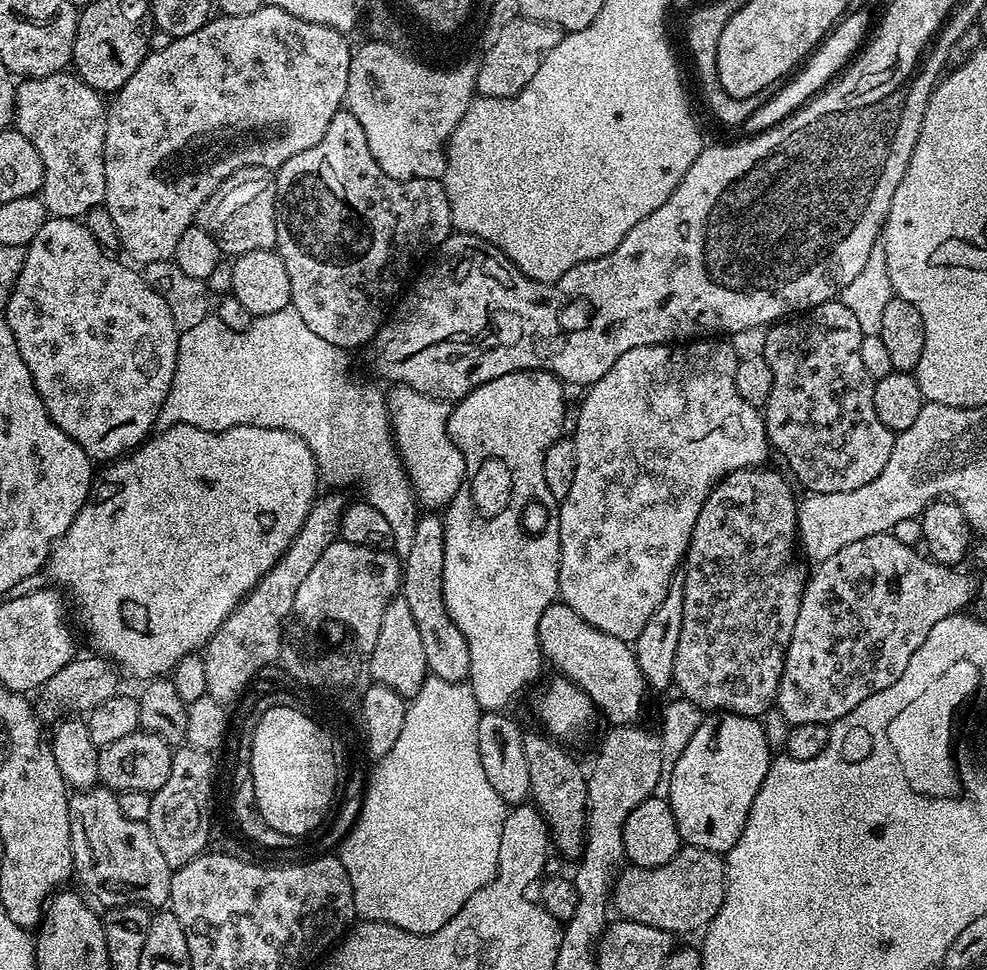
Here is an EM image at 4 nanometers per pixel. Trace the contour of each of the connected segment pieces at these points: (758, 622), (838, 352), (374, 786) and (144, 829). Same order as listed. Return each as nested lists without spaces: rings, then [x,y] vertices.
[[[768,467],[743,468],[724,477],[706,498],[706,502],[702,506],[702,514],[698,514],[698,522],[694,522],[694,530],[688,543],[686,567],[682,572],[685,580],[685,613],[682,614],[682,630],[678,639],[677,654],[674,657],[673,681],[676,688],[680,687],[679,695],[683,699],[689,700],[709,713],[737,712],[743,716],[760,718],[775,705],[786,650],[790,646],[790,638],[794,634],[794,622],[798,622],[798,606],[802,602],[806,583],[806,571],[804,572],[803,566],[796,561],[798,496],[792,493],[791,486],[774,469]]]
[[[840,298],[785,318],[765,331],[765,353],[776,352],[776,357],[770,360],[774,386],[762,409],[768,443],[775,453],[777,450],[782,454],[791,472],[809,493],[849,493],[878,478],[890,460],[895,437],[874,410],[876,381],[866,374],[860,353],[864,336],[858,318],[854,318],[854,310]]]
[[[429,675],[418,690],[418,694],[411,697],[406,722],[402,722],[402,730],[398,734],[398,742],[390,746],[390,754],[379,757],[373,763],[376,765],[373,768],[371,766],[366,787],[363,790],[360,812],[352,828],[338,845],[338,859],[350,878],[356,916],[361,921],[380,920],[383,924],[393,924],[419,936],[429,936],[432,932],[442,930],[442,926],[446,926],[446,922],[450,922],[450,918],[454,918],[454,914],[462,910],[462,906],[470,898],[470,894],[474,894],[474,890],[482,890],[482,886],[486,886],[496,877],[498,842],[502,842],[502,822],[508,817],[510,808],[502,798],[498,798],[494,786],[490,786],[490,781],[486,778],[486,770],[482,770],[482,762],[478,758],[478,722],[481,711],[472,693],[471,683],[448,682]]]
[[[103,786],[73,791],[68,797],[68,809],[75,879],[80,879],[104,903],[105,909],[117,908],[122,903],[122,897],[125,901],[142,904],[149,910],[163,909],[170,898],[174,869],[168,865],[166,858],[162,858],[162,850],[158,850],[158,842],[154,842],[147,823],[126,818],[126,814],[122,814],[122,806],[118,806],[117,793]]]

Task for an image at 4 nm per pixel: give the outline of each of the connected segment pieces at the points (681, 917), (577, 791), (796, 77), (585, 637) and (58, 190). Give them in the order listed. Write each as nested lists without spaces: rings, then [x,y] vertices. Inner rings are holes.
[[[681,847],[670,862],[657,868],[628,866],[615,877],[611,903],[625,920],[642,922],[673,934],[696,932],[707,928],[724,901],[728,879],[724,873],[726,860],[721,853],[705,848]]]
[[[525,735],[524,749],[530,766],[531,803],[548,824],[551,843],[561,857],[579,857],[584,850],[585,825],[588,819],[588,781],[580,769],[547,735]]]
[[[869,7],[848,12],[824,38],[821,45],[805,61],[805,64],[786,82],[783,83],[754,114],[743,123],[743,131],[747,135],[756,135],[779,124],[792,115],[803,104],[807,104],[816,93],[823,91],[834,77],[844,70],[855,57],[869,35],[873,20]]]
[[[563,602],[551,604],[544,611],[538,622],[538,638],[543,659],[547,663],[549,660],[563,679],[577,684],[586,692],[593,705],[604,711],[609,725],[630,724],[641,719],[646,683],[629,641],[598,630]]]
[[[71,71],[24,78],[17,83],[14,128],[26,137],[42,158],[42,199],[52,216],[83,218],[89,210],[104,204],[107,121],[105,97]]]

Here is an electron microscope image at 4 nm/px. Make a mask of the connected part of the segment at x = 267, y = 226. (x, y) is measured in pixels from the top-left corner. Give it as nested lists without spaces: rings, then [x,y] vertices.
[[[262,166],[240,168],[230,178],[218,186],[218,190],[200,208],[198,227],[206,230],[214,242],[218,242],[221,253],[225,257],[235,258],[250,250],[275,249],[276,247],[276,177],[273,169]]]

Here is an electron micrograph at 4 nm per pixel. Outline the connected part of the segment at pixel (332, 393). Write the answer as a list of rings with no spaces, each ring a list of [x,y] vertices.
[[[291,306],[274,310],[274,314],[255,317],[244,332],[235,332],[226,322],[210,314],[198,322],[198,326],[181,331],[178,362],[158,424],[161,429],[185,424],[211,432],[230,430],[234,426],[262,426],[296,432],[306,446],[310,446],[319,479],[323,483],[325,480],[329,489],[344,490],[347,484],[356,484],[360,480],[364,487],[363,499],[390,522],[391,547],[395,555],[402,558],[410,554],[410,546],[414,546],[418,501],[392,439],[385,393],[359,380],[348,365],[348,356],[345,349],[326,342],[326,338],[318,338],[318,334],[302,322],[302,314]]]

